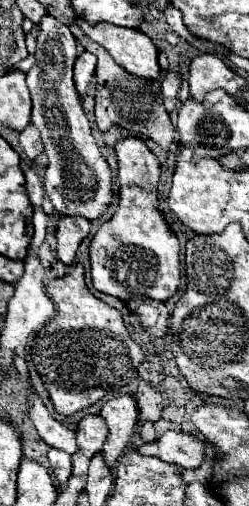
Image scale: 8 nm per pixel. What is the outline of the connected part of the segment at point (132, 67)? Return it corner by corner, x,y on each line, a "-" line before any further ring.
77,18
77,24
91,40
101,44
127,72
147,80
155,80
161,76
161,68
157,62
159,50
153,40
141,30
111,26
109,22
99,22
91,26
81,18

